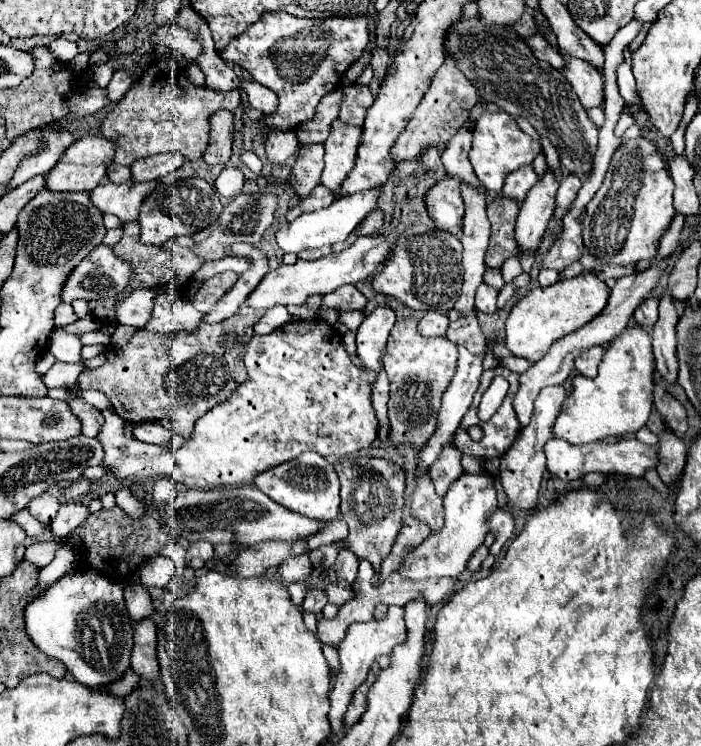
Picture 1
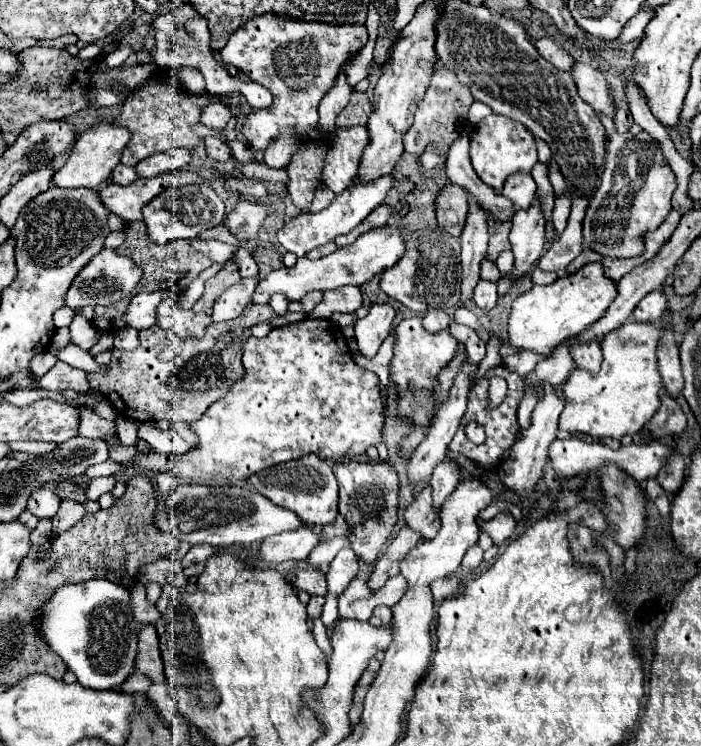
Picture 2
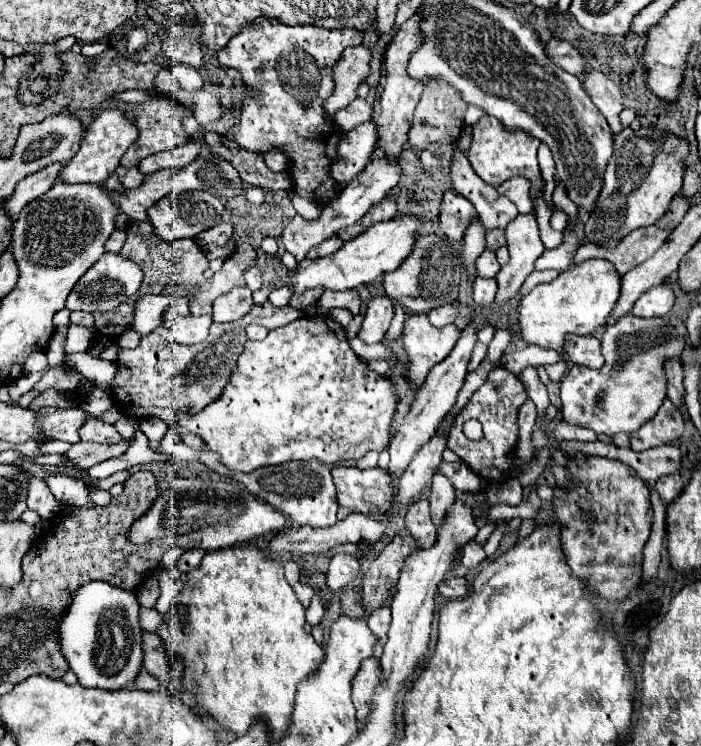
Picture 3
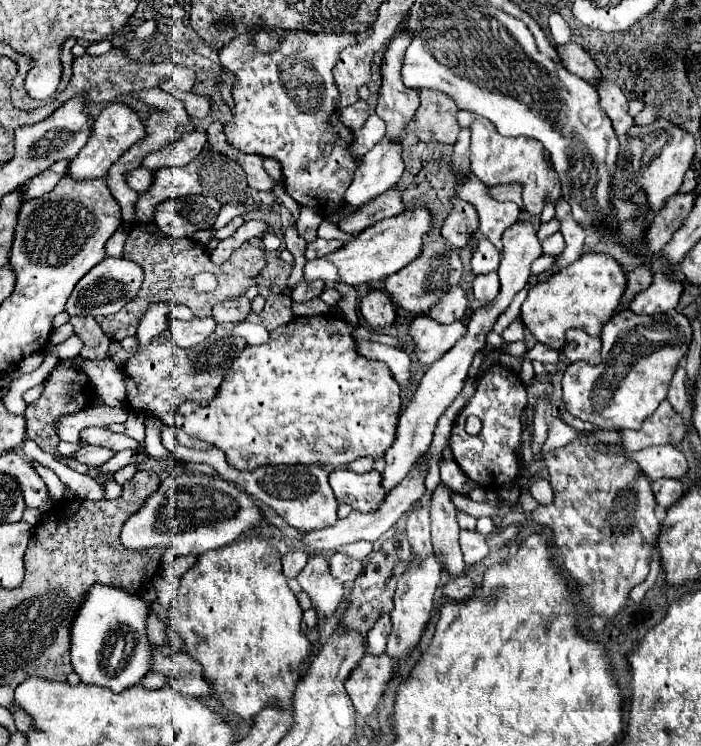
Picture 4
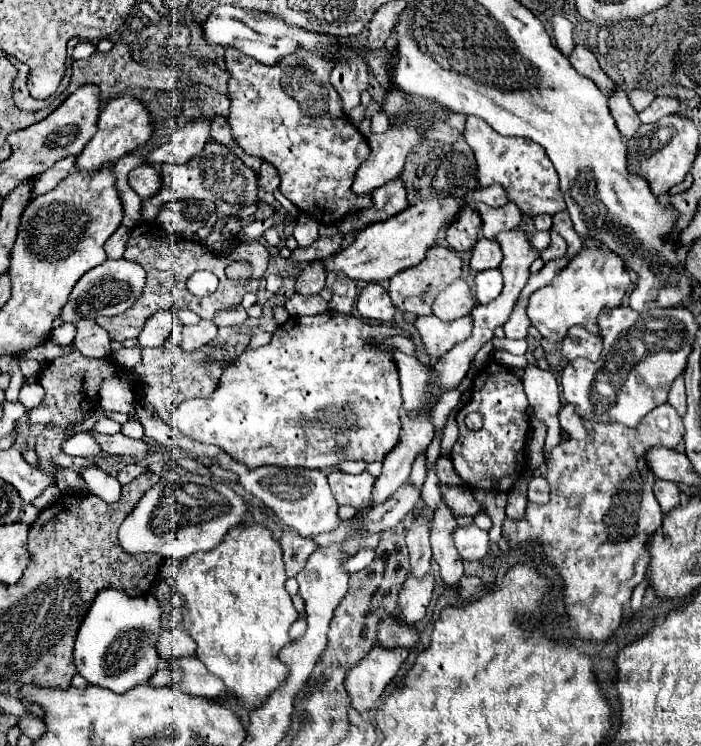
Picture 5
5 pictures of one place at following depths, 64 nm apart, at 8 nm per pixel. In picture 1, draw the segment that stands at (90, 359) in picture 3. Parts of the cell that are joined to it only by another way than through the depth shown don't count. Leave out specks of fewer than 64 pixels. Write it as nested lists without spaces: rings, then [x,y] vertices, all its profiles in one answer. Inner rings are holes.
[[[54,328],[48,338],[48,350],[54,354],[56,360],[62,362],[82,362],[80,350],[82,344],[74,334],[64,332],[62,328]]]

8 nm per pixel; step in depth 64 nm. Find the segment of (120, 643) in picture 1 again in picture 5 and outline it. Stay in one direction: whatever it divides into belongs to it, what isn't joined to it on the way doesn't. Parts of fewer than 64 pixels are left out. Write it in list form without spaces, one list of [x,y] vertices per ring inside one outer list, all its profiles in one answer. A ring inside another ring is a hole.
[[[104,588],[96,592],[88,614],[78,626],[74,642],[74,664],[88,684],[108,688],[116,694],[126,692],[138,684],[146,684],[156,672],[160,656],[156,652],[156,638],[160,636],[160,606],[150,596],[132,598],[122,590]]]

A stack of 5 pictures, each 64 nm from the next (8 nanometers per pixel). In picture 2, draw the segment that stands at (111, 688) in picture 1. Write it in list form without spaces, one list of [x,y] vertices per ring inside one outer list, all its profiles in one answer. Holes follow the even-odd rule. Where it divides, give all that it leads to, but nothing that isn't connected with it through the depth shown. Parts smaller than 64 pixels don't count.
[[[132,672],[124,680],[124,684],[118,686],[118,690],[120,692],[126,692],[126,694],[138,694],[138,692],[144,694],[148,688],[150,688],[150,678],[144,678],[142,674],[136,674],[136,672]]]

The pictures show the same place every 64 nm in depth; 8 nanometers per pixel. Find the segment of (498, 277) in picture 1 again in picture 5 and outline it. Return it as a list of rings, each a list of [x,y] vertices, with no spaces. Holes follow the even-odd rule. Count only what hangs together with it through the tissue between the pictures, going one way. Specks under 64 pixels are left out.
[[[480,238],[474,248],[472,248],[472,256],[470,256],[470,268],[474,272],[482,272],[482,270],[490,270],[490,268],[498,268],[502,262],[502,250],[498,242]]]

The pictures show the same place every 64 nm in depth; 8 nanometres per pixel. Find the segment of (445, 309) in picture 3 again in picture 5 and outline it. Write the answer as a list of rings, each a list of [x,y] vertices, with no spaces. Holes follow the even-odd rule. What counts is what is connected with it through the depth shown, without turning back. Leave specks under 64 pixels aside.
[[[460,278],[460,280],[452,282],[446,290],[442,290],[442,294],[436,298],[436,302],[432,306],[432,314],[444,322],[450,322],[450,320],[470,314],[472,308],[474,308],[472,292],[470,292],[468,284]]]

